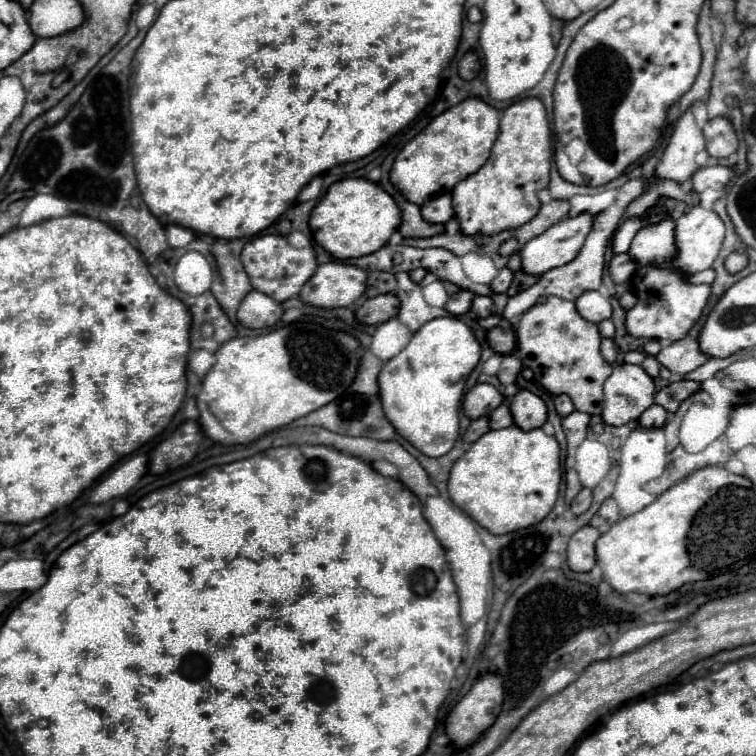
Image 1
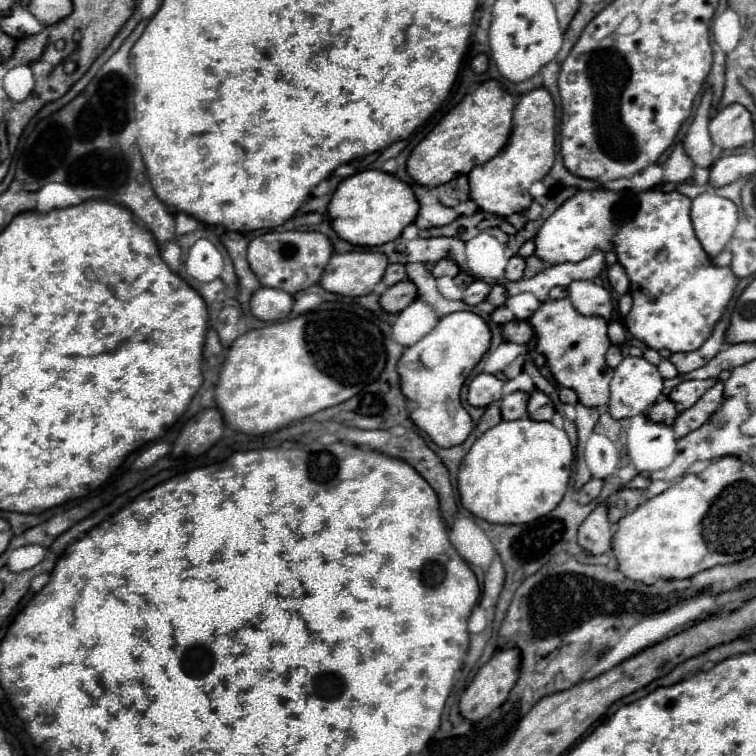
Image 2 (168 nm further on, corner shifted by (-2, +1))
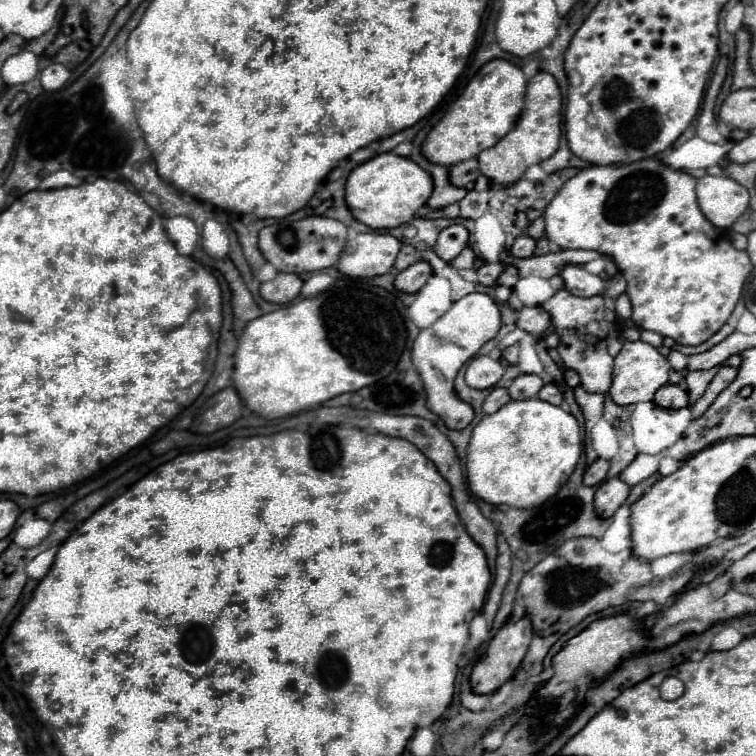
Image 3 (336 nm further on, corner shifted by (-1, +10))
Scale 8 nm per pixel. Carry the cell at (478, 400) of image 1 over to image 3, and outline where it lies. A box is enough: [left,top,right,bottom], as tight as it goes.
[466,357,504,389]

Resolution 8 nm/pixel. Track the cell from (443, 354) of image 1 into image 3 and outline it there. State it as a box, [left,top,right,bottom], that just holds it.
[412,293,500,429]

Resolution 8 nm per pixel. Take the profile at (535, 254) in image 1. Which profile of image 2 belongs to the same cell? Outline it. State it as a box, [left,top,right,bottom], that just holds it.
[535,188,739,352]

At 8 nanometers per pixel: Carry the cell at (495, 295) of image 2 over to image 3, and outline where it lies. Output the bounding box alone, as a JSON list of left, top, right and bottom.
[496,267,518,289]

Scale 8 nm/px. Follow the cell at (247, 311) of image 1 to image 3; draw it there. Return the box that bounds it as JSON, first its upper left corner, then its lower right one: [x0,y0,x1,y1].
[260,273,302,305]

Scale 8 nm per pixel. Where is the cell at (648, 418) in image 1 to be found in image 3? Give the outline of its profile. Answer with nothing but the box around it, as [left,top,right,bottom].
[654,385,688,409]

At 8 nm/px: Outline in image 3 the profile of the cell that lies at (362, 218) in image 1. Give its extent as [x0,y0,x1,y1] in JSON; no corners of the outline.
[344,153,432,229]

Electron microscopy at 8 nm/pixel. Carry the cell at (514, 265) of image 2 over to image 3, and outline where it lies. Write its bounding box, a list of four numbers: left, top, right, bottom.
[510,235,536,259]

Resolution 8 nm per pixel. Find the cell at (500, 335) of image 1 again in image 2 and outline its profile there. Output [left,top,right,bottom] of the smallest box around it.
[503,320,533,344]

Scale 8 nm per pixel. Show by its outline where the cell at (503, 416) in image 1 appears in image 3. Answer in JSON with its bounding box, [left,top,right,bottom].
[508,375,544,401]

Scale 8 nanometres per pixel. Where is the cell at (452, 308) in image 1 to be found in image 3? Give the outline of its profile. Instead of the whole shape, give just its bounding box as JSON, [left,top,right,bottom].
[476,263,502,287]

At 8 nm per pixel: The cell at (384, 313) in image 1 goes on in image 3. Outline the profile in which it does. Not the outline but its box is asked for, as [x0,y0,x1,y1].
[394,261,432,293]

